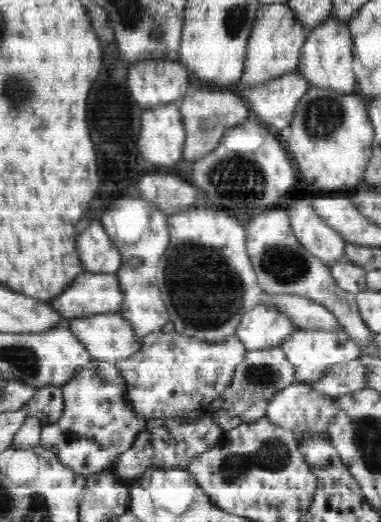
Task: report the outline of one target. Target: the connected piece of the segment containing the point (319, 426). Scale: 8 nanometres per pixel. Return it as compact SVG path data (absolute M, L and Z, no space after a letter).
M294 383L274 395L266 407L265 417L278 426L292 431L298 443L304 441L308 435L321 435L328 439L328 425L334 421L336 413L336 399L328 396L318 396L318 392L312 390L306 383Z

